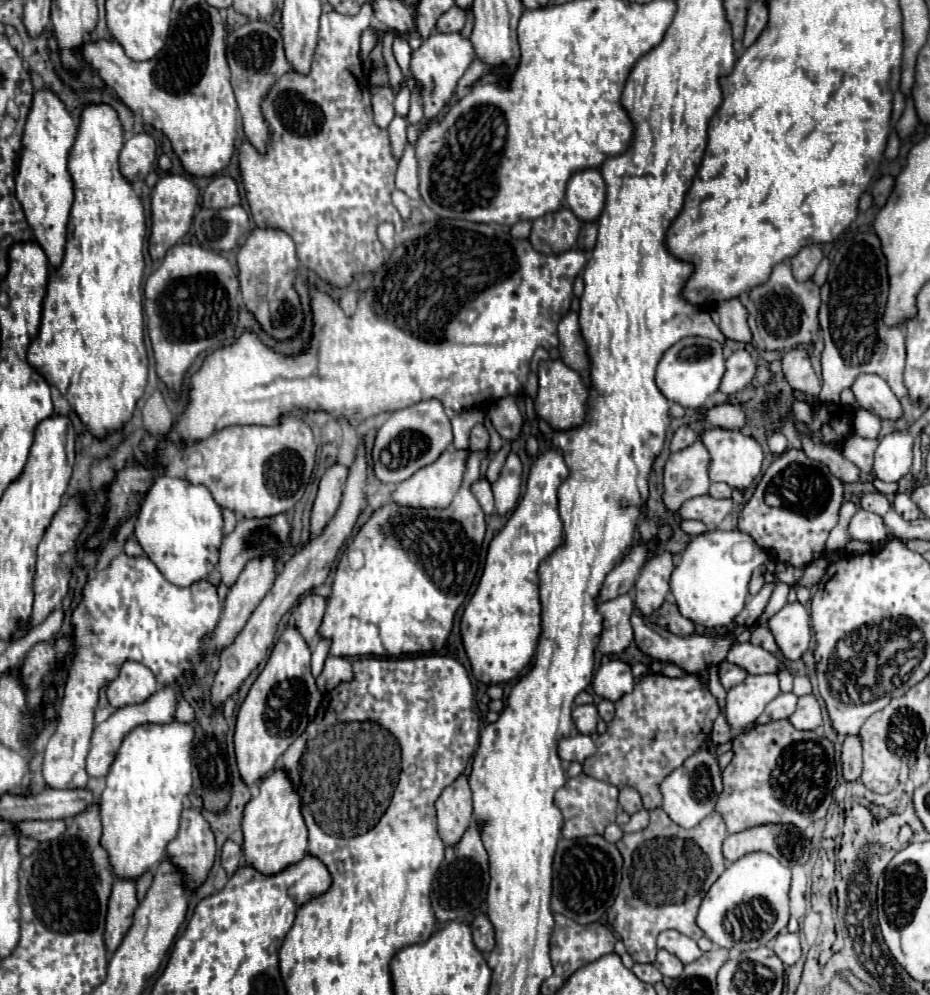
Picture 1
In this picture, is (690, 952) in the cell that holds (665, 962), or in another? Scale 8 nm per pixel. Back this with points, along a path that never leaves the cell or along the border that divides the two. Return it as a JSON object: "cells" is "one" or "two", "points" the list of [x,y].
{"cells":"two","points":[[658,949],[665,949],[668,953],[672,953],[684,964]]}

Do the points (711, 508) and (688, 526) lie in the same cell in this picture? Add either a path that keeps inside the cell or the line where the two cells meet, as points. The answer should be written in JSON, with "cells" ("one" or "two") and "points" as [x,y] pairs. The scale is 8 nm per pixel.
{"cells":"two","points":[[678,518],[682,518],[683,520],[703,521],[710,529]]}

